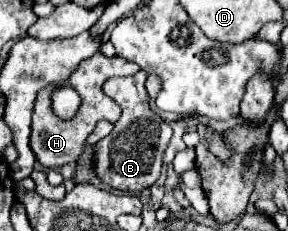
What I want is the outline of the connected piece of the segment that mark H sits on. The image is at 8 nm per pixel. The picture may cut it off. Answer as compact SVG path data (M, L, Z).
M95 53L93 57L83 59L67 81L73 89L77 89L77 93L83 99L81 109L79 109L79 113L73 121L57 119L51 111L51 99L49 99L51 91L49 91L49 87L41 89L39 95L37 95L37 101L35 101L35 111L33 111L33 121L31 121L31 139L29 139L31 151L35 153L35 159L47 169L61 167L61 165L67 165L67 163L75 163L79 159L79 155L83 153L83 143L91 135L91 131L95 129L97 121L101 121L101 119L117 121L119 115L121 115L119 105L103 93L101 85L109 77L127 77L127 75L135 75L137 71L139 71L139 67L135 63L129 63L129 61L125 61L123 57L117 57L117 55L115 57L105 57L103 53Z

